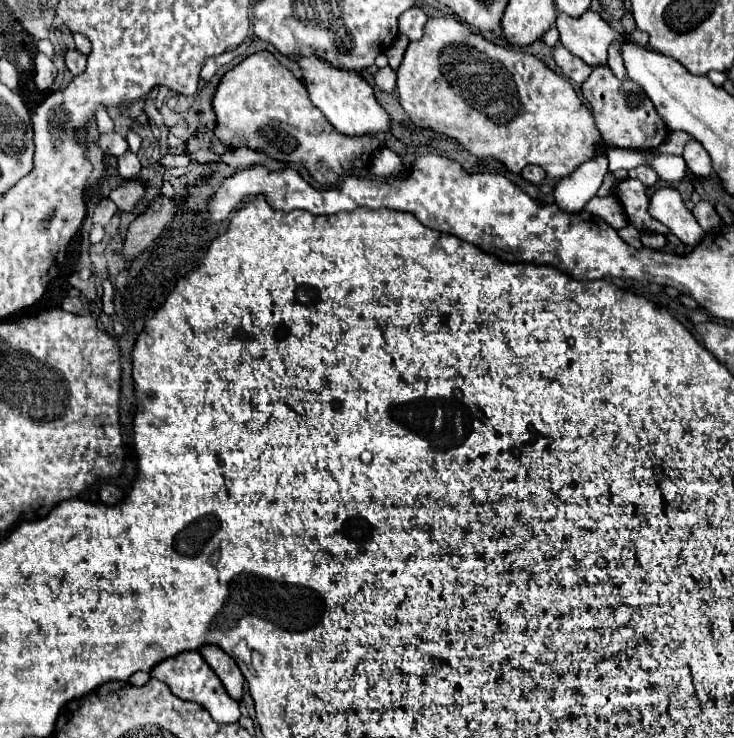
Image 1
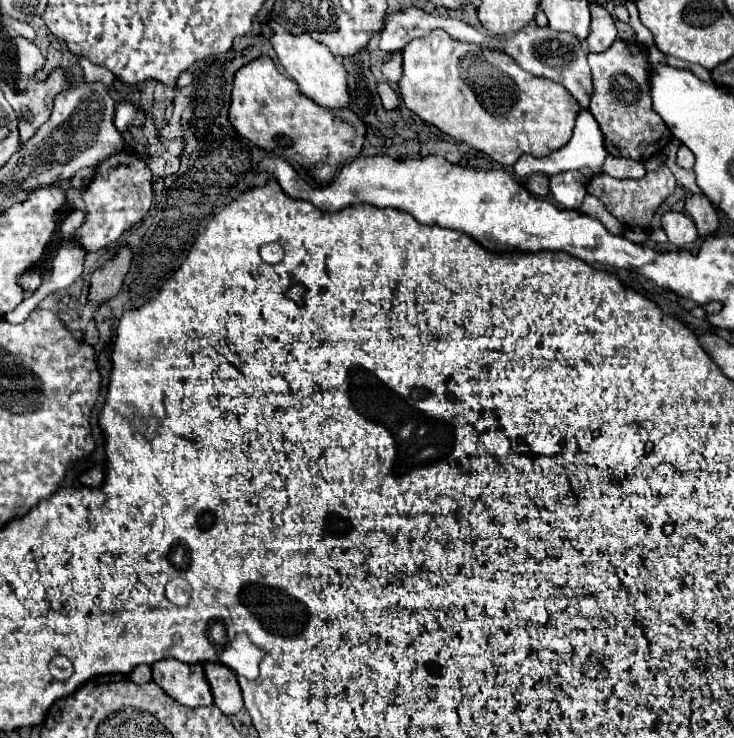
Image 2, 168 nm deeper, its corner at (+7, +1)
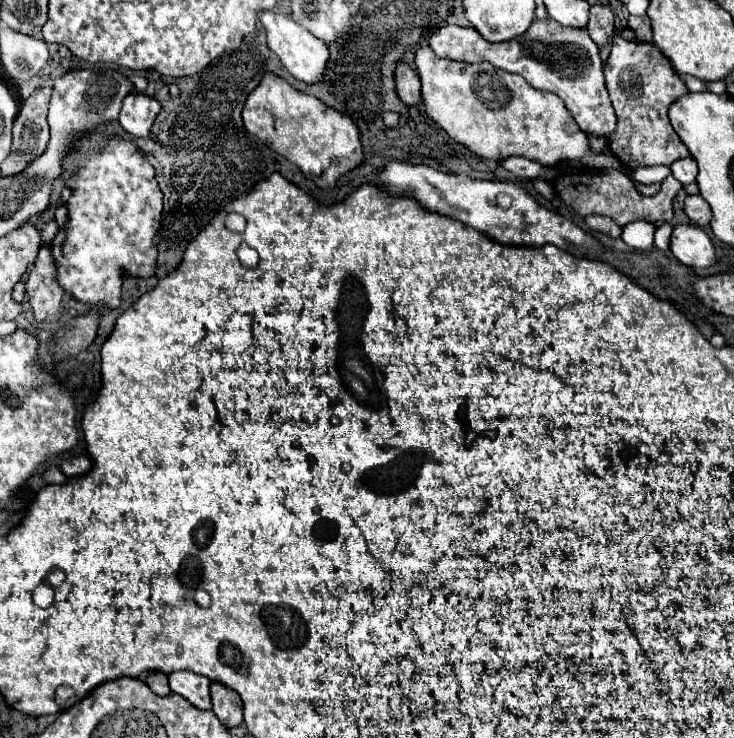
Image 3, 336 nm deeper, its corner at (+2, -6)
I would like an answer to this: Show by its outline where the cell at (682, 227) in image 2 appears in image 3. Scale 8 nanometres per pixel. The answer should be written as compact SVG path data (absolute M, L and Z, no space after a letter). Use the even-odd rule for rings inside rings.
M676 225L672 229L670 251L680 263L694 269L710 267L716 261L710 237L696 225Z

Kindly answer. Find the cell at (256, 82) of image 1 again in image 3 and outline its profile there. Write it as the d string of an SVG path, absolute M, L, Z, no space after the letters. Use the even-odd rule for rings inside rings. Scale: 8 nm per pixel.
M266 73L246 99L242 119L246 129L266 147L292 161L306 177L316 179L320 189L334 189L336 181L362 163L360 131L352 119L312 95L296 91L286 79Z

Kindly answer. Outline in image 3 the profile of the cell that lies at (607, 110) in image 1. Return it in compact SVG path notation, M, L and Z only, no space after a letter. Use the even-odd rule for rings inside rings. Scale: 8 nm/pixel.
M616 35L610 45L610 57L604 65L604 77L618 117L616 131L608 137L608 149L626 169L642 165L670 165L676 159L690 155L668 121L670 103L688 93L688 89L676 75L672 63L654 43L624 41Z

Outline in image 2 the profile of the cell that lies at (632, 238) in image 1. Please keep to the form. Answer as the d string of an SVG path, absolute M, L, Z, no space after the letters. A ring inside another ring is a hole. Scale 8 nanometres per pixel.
M585 196L583 204L579 206L579 212L587 214L587 216L591 216L595 220L599 220L611 234L621 234L623 232L623 226L603 208L603 204L597 202L597 200L593 200L593 198L589 198L589 196Z

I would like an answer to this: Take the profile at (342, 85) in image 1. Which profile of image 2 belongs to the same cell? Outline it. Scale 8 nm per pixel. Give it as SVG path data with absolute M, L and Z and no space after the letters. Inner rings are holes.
M269 20L271 26L271 46L279 56L279 62L287 70L287 74L297 82L301 92L315 100L317 104L325 108L345 108L349 104L349 92L347 92L347 72L343 64L331 54L331 50L309 38L309 34L291 34L283 30L277 22Z

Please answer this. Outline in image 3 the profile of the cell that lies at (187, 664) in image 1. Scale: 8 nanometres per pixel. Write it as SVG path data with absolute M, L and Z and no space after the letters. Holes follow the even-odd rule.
M176 671L168 675L170 679L170 689L184 699L188 699L196 709L208 711L212 709L210 703L210 679L202 677L192 671Z

